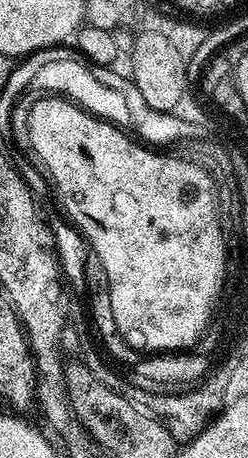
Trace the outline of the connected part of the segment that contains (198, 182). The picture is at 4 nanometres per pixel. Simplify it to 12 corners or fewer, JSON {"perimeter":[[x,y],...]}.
{"perimeter":[[56,95],[28,140],[117,336],[177,353],[220,288],[215,180]]}

